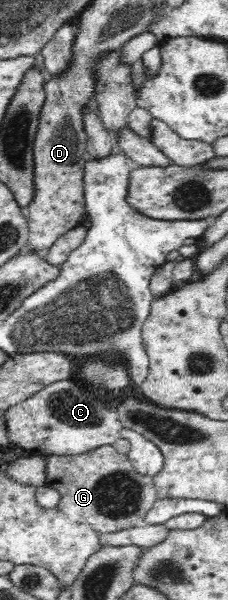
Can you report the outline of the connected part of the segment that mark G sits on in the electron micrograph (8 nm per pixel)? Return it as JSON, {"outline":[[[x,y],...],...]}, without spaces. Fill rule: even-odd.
{"outline":[[[112,445],[101,446],[76,456],[50,455],[46,461],[46,480],[44,485],[60,493],[57,509],[62,514],[84,526],[90,525],[101,534],[120,532],[141,525],[146,513],[159,499],[152,476],[140,474],[132,466],[126,454],[120,454]]]}

